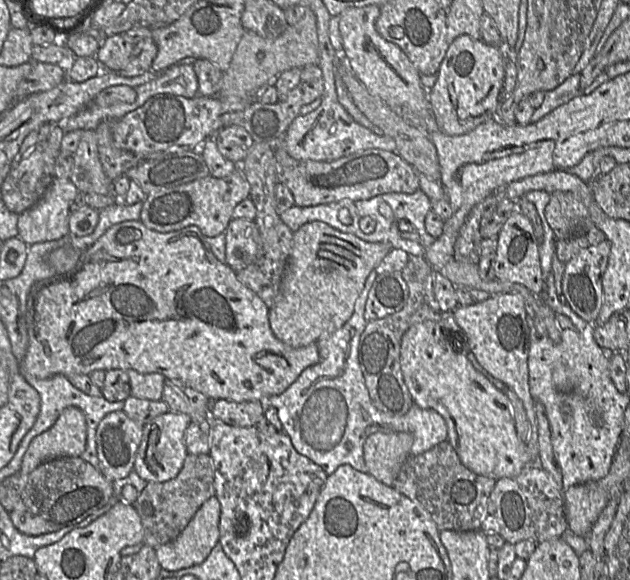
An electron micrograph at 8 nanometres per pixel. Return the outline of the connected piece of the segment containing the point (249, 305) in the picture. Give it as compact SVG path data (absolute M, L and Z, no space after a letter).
M130 220L110 227L98 240L81 252L75 267L68 273L36 282L30 289L25 308L25 322L28 333L28 348L20 361L21 371L39 379L54 375L69 377L96 370L135 370L141 374L159 373L166 379L192 388L210 401L228 400L233 402L265 401L285 392L308 367L319 361L317 342L300 348L293 348L275 337L269 324L269 308L249 288L243 285L236 272L226 263L220 262L212 253L208 238L195 226L179 231L160 233L150 230L138 220Z

